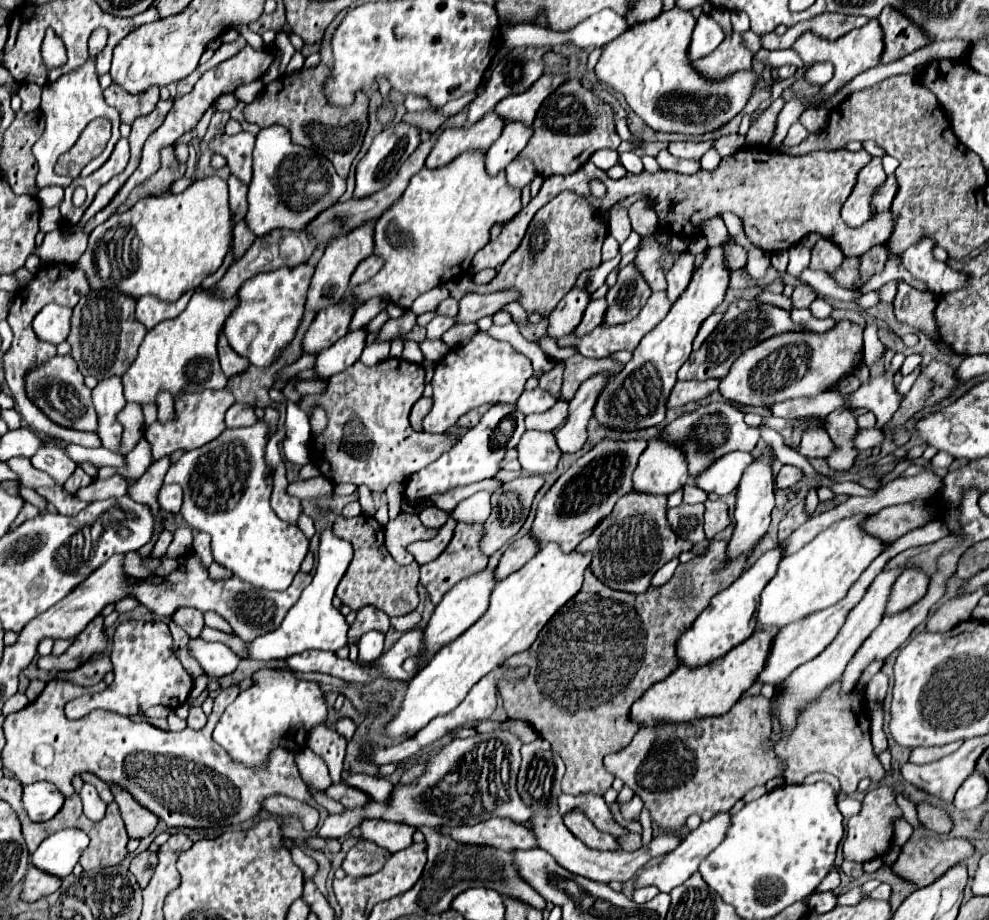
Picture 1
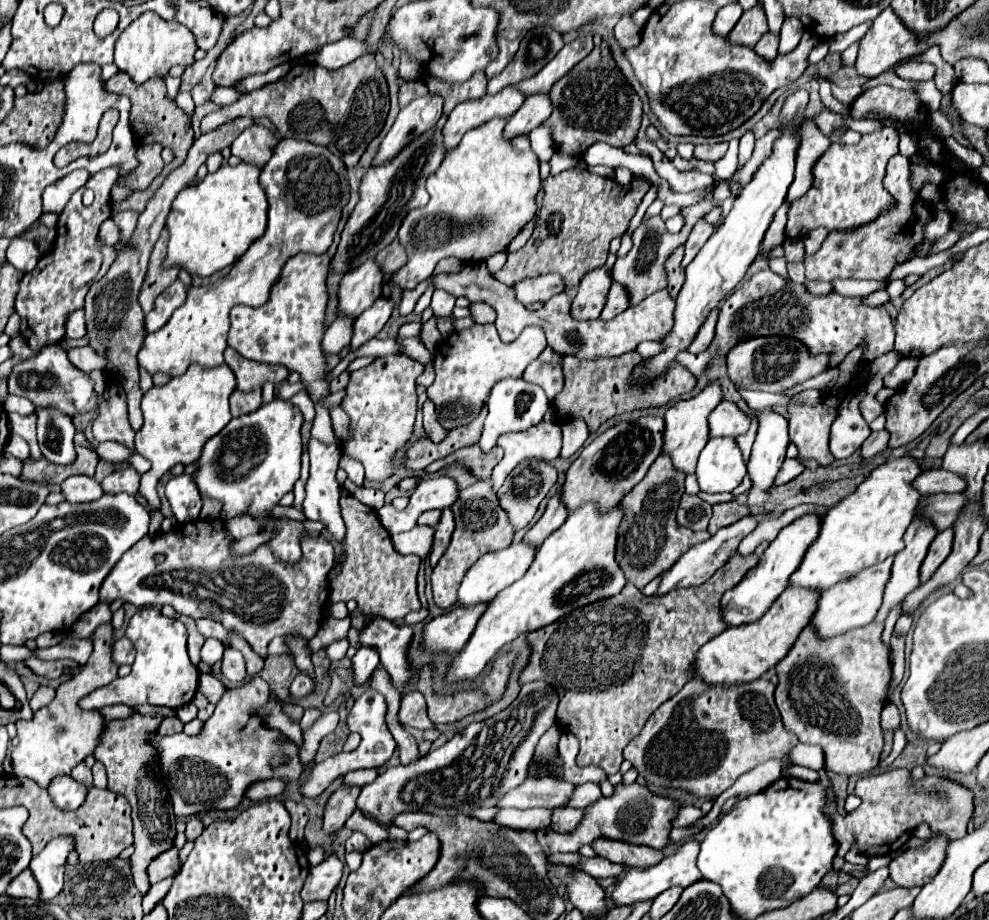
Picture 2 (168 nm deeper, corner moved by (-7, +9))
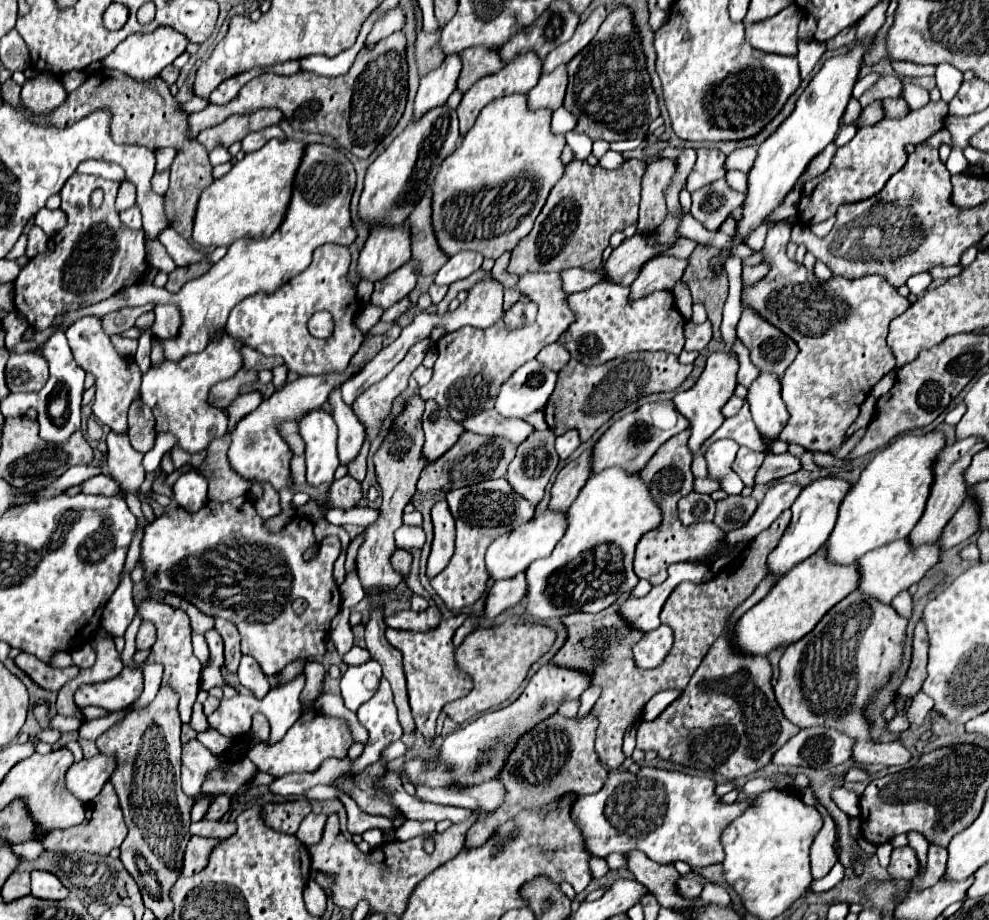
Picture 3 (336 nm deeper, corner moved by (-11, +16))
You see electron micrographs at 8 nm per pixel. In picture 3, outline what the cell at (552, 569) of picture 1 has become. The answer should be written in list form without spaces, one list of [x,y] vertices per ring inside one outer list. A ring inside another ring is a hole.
[[[620,466],[606,468],[586,482],[580,496],[572,506],[568,508],[568,530],[564,538],[556,544],[552,554],[544,560],[536,560],[526,570],[528,576],[528,596],[526,596],[526,610],[528,618],[532,620],[548,620],[548,618],[562,618],[574,612],[600,612],[616,602],[616,598],[624,592],[630,592],[638,578],[632,570],[632,558],[634,548],[644,536],[644,532],[650,532],[652,528],[658,528],[662,520],[660,506],[656,500],[652,500],[652,494],[648,492],[648,486],[640,478],[640,474],[630,474]]]

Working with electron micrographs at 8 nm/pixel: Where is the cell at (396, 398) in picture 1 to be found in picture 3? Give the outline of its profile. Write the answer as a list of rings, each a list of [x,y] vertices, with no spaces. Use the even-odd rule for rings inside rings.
[[[426,338],[426,340],[416,342],[408,350],[404,360],[400,364],[396,364],[396,368],[384,380],[370,386],[364,394],[360,394],[360,398],[356,398],[352,410],[360,418],[360,422],[364,424],[368,440],[378,434],[382,420],[390,412],[392,400],[408,386],[410,374],[422,364],[428,348],[434,348],[434,340]]]

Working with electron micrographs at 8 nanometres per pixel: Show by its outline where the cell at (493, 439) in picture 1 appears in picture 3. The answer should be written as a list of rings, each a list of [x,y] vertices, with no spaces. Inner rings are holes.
[[[530,360],[502,384],[496,398],[496,410],[506,418],[526,418],[546,406],[556,380],[556,372],[544,368],[538,360]]]

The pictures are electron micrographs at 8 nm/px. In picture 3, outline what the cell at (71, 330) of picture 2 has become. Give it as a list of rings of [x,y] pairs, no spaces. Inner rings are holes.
[[[84,316],[84,318],[76,320],[66,330],[66,338],[68,338],[68,344],[72,348],[72,356],[74,356],[76,364],[80,364],[80,368],[84,372],[94,374],[94,378],[96,378],[96,398],[92,402],[94,416],[104,426],[108,426],[112,432],[126,434],[128,432],[128,424],[126,424],[128,408],[134,400],[140,398],[142,372],[140,372],[136,360],[126,358],[126,356],[116,352],[114,344],[110,342],[110,336],[104,332],[100,320],[94,316]]]

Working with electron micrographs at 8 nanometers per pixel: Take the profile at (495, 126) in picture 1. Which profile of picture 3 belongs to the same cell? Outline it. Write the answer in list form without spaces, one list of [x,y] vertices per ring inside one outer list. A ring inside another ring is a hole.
[[[524,52],[524,54],[518,54],[512,62],[508,62],[500,72],[492,74],[492,76],[486,76],[484,80],[478,80],[462,98],[462,102],[458,104],[456,108],[456,114],[458,114],[458,120],[460,120],[460,134],[464,136],[476,122],[480,110],[490,104],[492,100],[500,98],[500,96],[508,96],[508,94],[514,94],[514,92],[522,92],[522,94],[528,94],[530,88],[534,88],[542,76],[540,72],[540,64],[542,64],[542,58],[536,56],[536,52]]]

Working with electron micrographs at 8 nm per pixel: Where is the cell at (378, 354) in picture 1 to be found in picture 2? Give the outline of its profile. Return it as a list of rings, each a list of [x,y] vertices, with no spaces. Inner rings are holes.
[[[418,321],[404,323],[398,329],[398,337],[402,337],[402,339],[406,339],[406,337],[418,337],[420,335],[420,329],[422,329],[422,323],[418,323]]]

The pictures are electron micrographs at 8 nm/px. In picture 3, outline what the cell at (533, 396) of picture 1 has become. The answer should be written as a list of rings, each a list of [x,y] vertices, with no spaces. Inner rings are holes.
[[[554,342],[554,344],[546,346],[546,348],[542,348],[542,350],[540,350],[540,354],[536,356],[536,360],[540,360],[544,366],[552,368],[554,372],[560,372],[560,370],[562,370],[562,366],[564,366],[564,364],[568,364],[570,354],[568,354],[568,350],[566,350],[562,344]]]

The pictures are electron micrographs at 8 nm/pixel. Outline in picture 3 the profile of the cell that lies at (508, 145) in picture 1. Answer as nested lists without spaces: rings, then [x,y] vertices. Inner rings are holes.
[[[566,64],[550,72],[548,76],[542,76],[540,82],[528,92],[528,106],[530,108],[560,108],[564,102],[564,92],[568,86],[568,72]]]

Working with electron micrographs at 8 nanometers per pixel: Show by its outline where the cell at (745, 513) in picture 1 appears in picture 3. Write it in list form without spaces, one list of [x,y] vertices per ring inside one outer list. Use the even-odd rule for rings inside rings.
[[[760,372],[748,388],[746,402],[756,428],[764,436],[764,446],[768,446],[776,440],[780,428],[784,428],[784,422],[788,420],[788,410],[780,396],[780,378],[772,376],[772,372]]]

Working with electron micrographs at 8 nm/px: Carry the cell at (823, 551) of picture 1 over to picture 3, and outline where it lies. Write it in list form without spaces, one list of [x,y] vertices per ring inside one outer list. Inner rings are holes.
[[[934,430],[926,434],[900,434],[884,450],[880,450],[864,468],[860,480],[852,486],[840,506],[836,528],[826,542],[828,560],[836,564],[852,564],[878,546],[906,538],[924,512],[930,486],[934,482],[932,468],[944,446],[946,436]]]

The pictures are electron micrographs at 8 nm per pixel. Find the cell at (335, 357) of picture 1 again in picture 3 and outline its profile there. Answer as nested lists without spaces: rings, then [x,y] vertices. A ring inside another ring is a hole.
[[[410,262],[396,268],[396,272],[392,272],[390,276],[384,276],[384,280],[376,282],[376,288],[372,294],[372,304],[382,306],[384,310],[390,308],[392,304],[396,304],[398,300],[402,300],[404,296],[408,296],[414,290],[416,278],[418,278],[418,274]]]

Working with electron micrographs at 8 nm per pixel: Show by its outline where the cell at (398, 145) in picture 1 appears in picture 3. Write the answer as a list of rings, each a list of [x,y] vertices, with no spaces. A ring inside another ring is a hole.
[[[456,54],[446,56],[440,68],[434,68],[434,72],[424,74],[414,100],[414,118],[424,116],[432,108],[444,106],[448,96],[456,90],[458,76],[460,76],[460,56]]]

